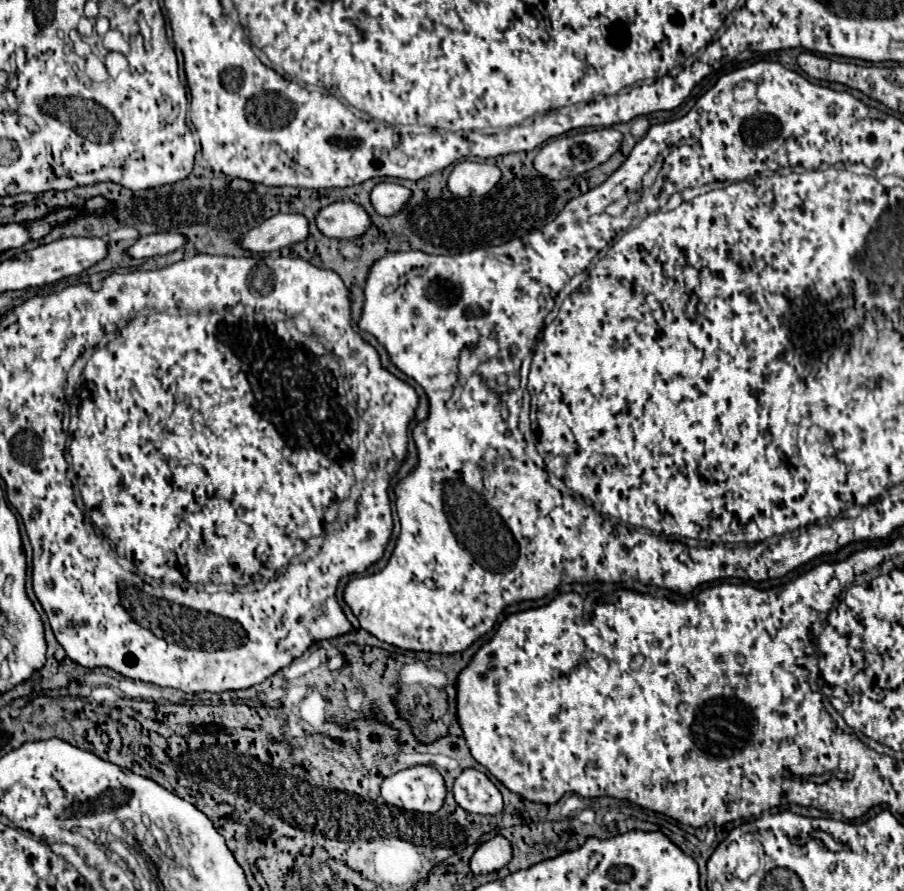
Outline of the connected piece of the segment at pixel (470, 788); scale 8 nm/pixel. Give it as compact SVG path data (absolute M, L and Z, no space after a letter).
M464 769L454 783L454 799L468 813L496 815L502 811L502 795L496 785L476 769Z

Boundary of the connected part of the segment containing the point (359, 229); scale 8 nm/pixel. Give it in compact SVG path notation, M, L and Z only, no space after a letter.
M338 201L318 213L316 225L328 237L354 239L362 237L370 229L372 221L362 205L352 201Z

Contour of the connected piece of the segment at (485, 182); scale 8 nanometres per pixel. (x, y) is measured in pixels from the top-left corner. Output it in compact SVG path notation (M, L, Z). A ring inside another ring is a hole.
M462 161L454 167L448 179L448 189L456 197L470 197L470 195L486 195L498 181L502 173L492 163L478 163L478 161Z

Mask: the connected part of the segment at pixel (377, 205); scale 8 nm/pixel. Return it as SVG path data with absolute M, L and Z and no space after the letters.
M388 181L378 183L370 195L372 205L380 215L398 215L404 209L404 205L410 201L410 197L412 191L408 187Z

